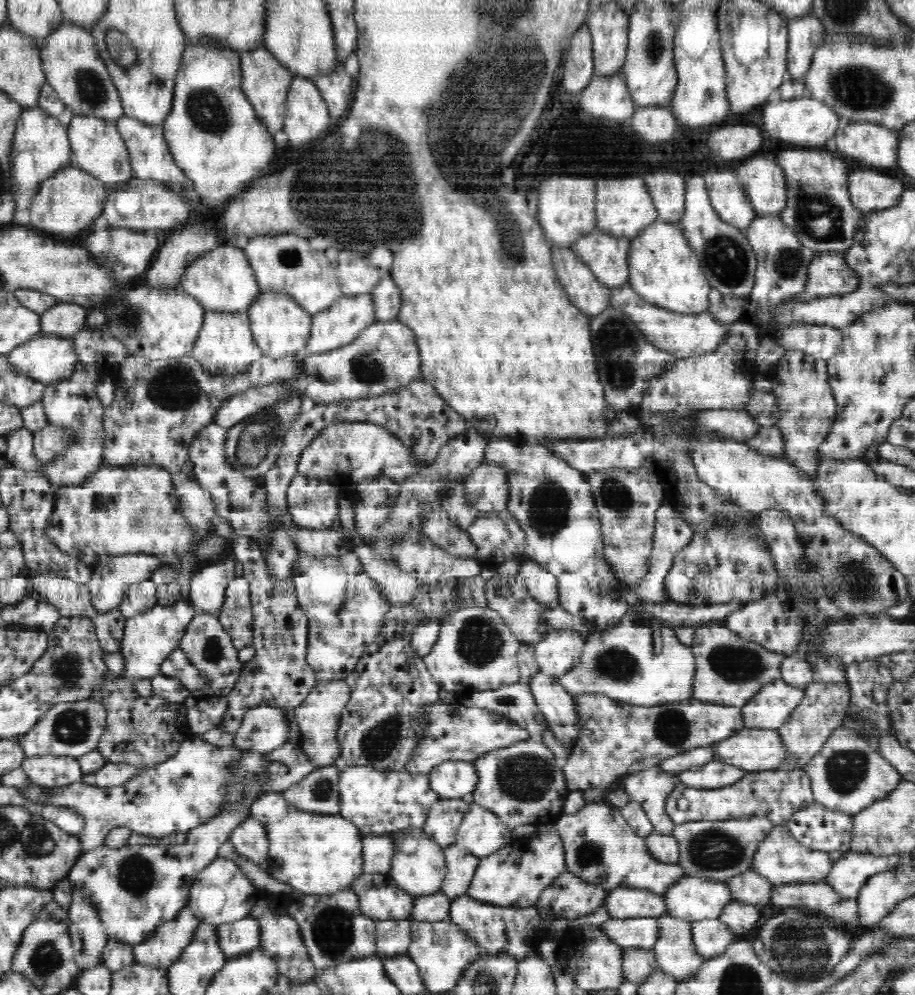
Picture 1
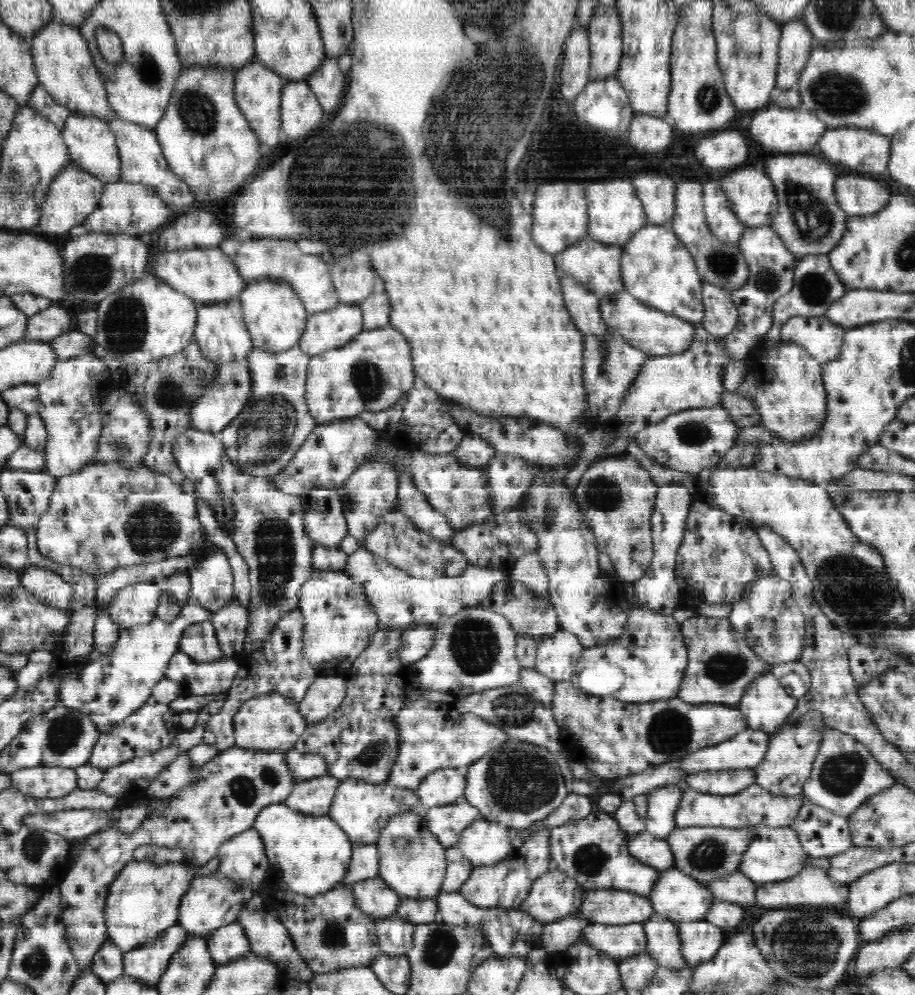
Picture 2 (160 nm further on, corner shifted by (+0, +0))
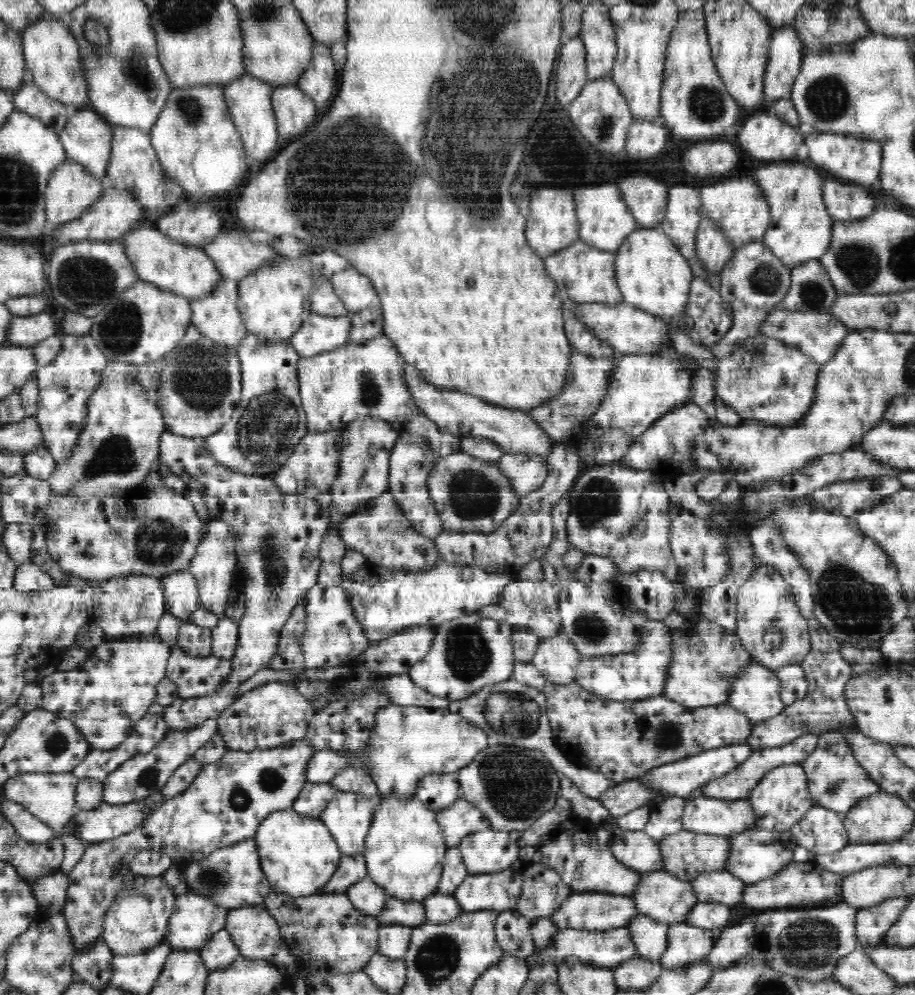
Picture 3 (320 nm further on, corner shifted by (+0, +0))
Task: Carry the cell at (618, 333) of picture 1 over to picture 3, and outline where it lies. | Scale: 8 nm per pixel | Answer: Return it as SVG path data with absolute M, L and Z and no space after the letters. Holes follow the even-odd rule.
M573 352L562 394L556 395L556 398L552 398L550 402L536 406L534 410L527 412L532 419L536 420L536 423L540 424L540 429L552 439L552 442L558 443L570 439L577 429L585 429L587 427L585 424L588 425L594 418L594 413L602 406L608 394L607 386L611 383L611 368L615 365L616 356L592 358Z

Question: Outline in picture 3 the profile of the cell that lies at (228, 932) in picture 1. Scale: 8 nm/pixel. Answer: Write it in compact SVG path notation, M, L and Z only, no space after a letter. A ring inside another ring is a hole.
M225 928L216 932L199 952L210 972L230 966L240 956L238 947L232 943L232 937Z

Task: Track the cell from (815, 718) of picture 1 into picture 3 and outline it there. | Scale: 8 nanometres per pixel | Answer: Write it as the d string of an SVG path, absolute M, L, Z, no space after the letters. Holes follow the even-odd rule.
M801 764L776 766L751 790L749 799L755 811L755 827L770 831L790 831L816 803L808 790L806 773Z

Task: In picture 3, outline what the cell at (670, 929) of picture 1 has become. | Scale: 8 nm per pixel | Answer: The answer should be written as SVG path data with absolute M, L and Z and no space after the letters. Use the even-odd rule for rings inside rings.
M640 915L636 916L626 927L632 935L632 943L636 946L636 953L638 953L637 957L656 961L666 952L668 924Z

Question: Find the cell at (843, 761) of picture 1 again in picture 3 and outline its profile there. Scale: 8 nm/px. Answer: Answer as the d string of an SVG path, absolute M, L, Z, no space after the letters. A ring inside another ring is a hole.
M838 730L820 734L816 748L801 765L806 773L812 800L839 814L854 808L860 799L870 797L871 794L879 791L879 786L856 762L851 746L848 746L844 735Z

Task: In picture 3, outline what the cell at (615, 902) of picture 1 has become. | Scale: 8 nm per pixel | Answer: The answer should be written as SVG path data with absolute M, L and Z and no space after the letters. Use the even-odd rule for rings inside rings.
M573 892L572 896L549 917L549 920L558 931L570 928L574 930L610 930L626 927L636 916L640 916L640 913L636 909L636 902L630 895Z

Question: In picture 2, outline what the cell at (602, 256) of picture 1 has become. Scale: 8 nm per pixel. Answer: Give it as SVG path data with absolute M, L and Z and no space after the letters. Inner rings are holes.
M582 236L566 250L553 255L555 267L561 274L567 273L575 278L584 288L595 292L600 298L617 295L624 288L621 281L621 258L623 250L620 245L596 242L588 236Z

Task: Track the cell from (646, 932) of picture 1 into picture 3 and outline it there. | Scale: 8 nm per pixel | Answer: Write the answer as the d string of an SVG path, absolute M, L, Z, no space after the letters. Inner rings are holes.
M620 927L610 930L574 930L572 928L558 931L552 942L542 950L526 957L527 967L536 968L544 966L546 962L554 962L558 967L568 957L576 957L590 966L600 966L604 968L613 968L621 962L637 957L636 946L632 943L632 935L627 927Z

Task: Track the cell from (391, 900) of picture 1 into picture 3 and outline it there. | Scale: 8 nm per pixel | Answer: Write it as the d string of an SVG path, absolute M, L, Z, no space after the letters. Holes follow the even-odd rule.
M368 876L356 885L350 886L345 894L357 910L374 917L382 912L386 900L389 899L384 889L372 882Z

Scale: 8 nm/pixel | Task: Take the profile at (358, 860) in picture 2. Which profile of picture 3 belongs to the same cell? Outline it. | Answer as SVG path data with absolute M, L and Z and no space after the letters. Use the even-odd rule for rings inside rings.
M341 856L336 872L321 890L322 894L346 893L350 886L356 885L368 876L365 858L358 856Z

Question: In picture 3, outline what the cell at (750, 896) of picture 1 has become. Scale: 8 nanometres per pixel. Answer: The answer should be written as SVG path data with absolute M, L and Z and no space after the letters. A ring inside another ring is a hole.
M727 871L700 874L691 884L699 902L719 903L728 907L742 902L742 893L748 885Z

